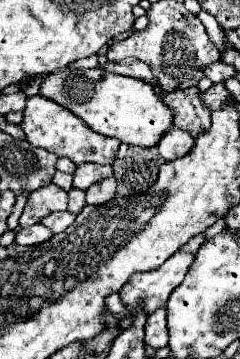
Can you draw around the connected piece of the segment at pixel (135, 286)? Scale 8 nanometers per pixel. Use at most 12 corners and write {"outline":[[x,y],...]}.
{"outline":[[178,251],[150,273],[134,273],[120,291],[132,313],[166,307],[192,253]]}

